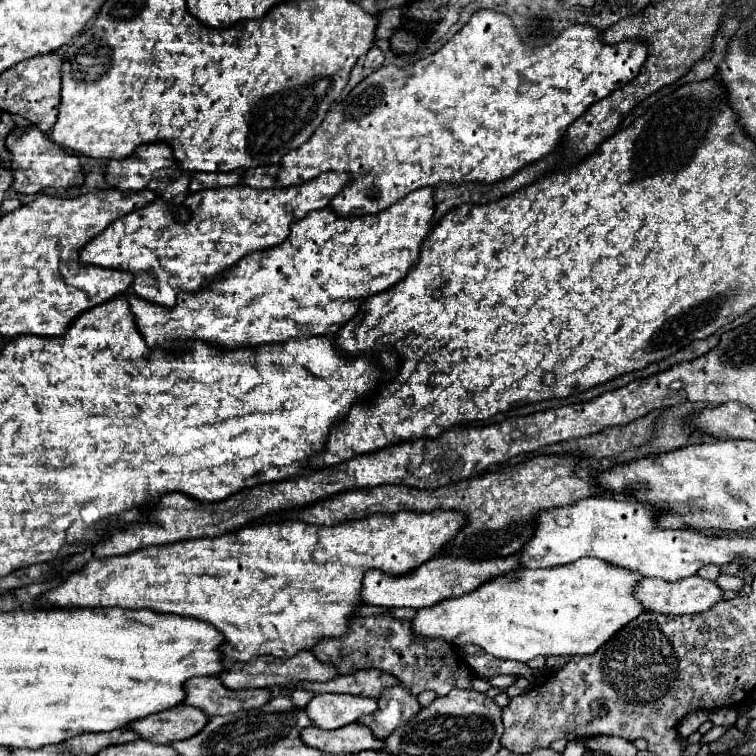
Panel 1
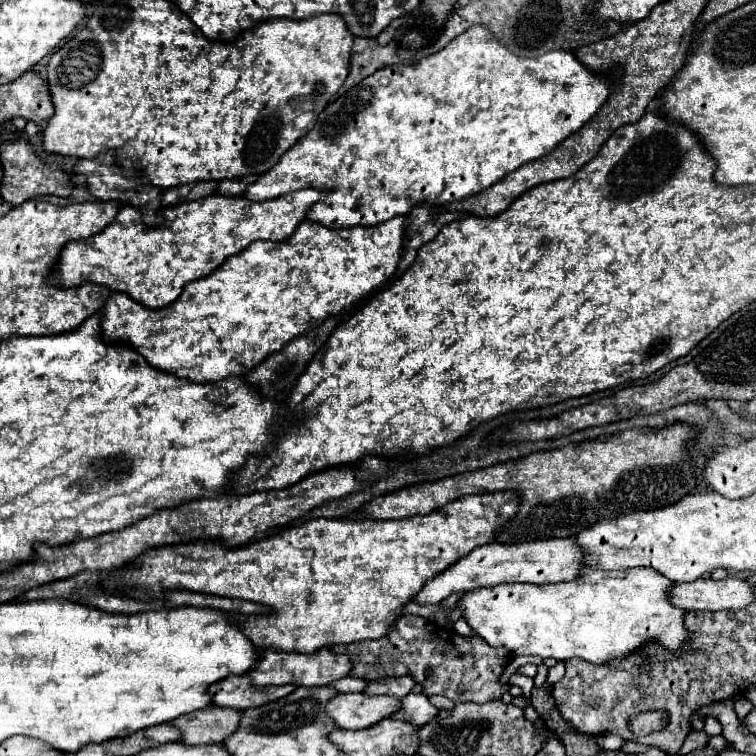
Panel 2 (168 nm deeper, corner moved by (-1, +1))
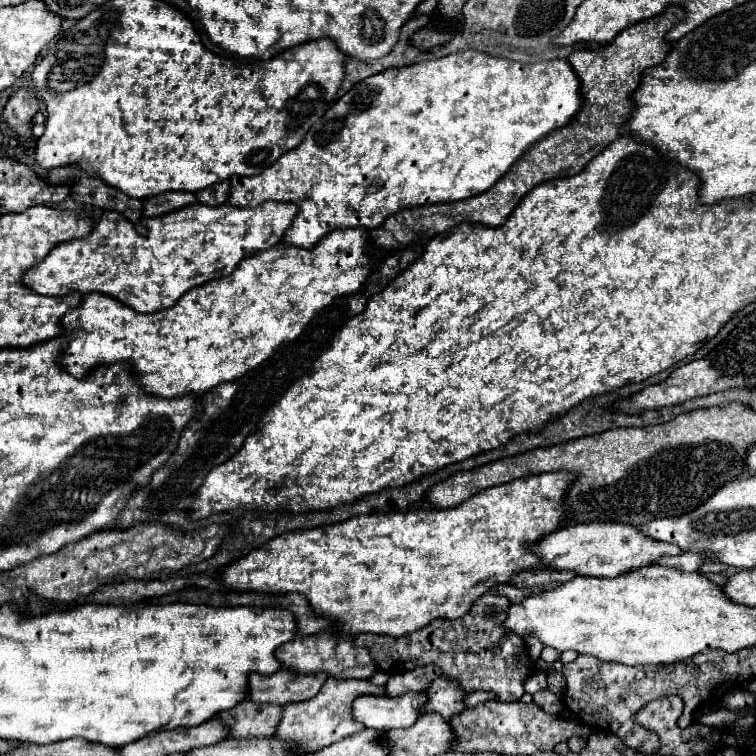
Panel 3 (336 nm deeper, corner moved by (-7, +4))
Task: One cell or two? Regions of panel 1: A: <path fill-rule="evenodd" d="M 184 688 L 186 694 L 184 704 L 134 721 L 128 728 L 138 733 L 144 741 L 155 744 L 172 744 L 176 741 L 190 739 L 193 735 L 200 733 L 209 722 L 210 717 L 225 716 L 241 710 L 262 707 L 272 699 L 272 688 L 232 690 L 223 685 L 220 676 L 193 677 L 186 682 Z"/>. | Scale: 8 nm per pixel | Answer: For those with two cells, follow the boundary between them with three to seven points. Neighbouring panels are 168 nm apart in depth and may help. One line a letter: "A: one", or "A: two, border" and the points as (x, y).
A: two, border (183, 704), (199, 707), (210, 716)

